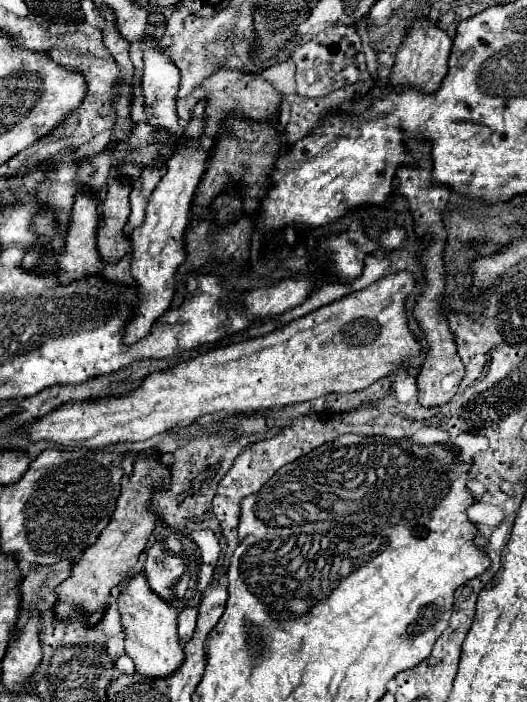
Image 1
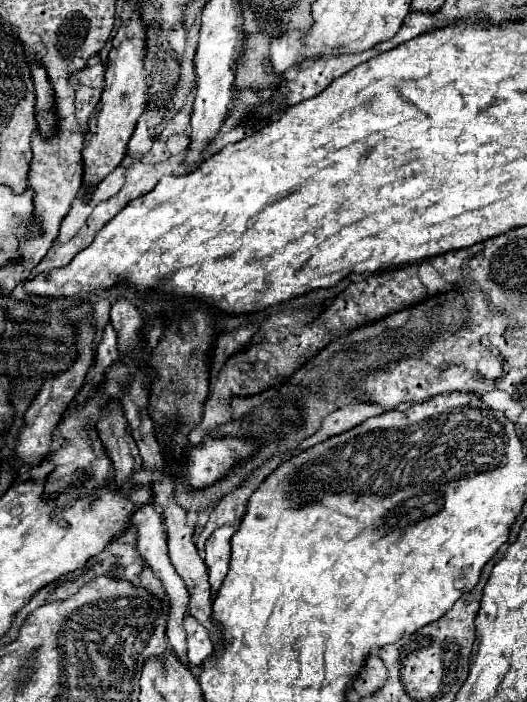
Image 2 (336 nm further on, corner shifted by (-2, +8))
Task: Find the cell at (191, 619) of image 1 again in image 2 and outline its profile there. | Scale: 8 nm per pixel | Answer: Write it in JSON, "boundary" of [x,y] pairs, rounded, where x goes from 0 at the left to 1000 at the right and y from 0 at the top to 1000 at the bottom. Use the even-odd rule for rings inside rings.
{"boundary":[[[362,875],[351,877],[347,892],[355,897],[355,923],[359,923],[355,937],[359,937],[359,946],[381,946],[404,929],[404,915],[397,909],[397,900]]]}

